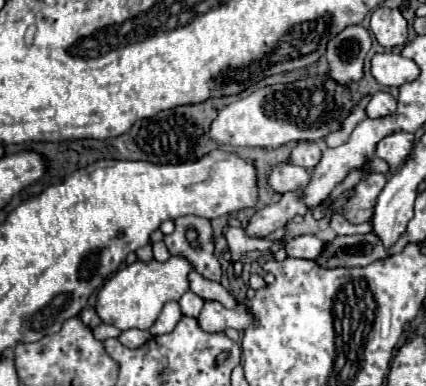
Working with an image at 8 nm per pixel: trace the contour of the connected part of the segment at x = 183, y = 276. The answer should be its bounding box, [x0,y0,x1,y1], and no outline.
[97,255,193,329]

